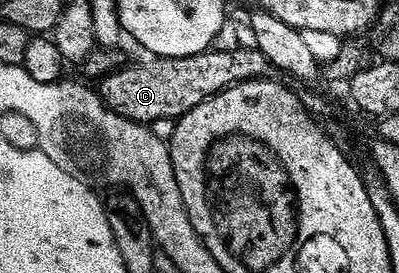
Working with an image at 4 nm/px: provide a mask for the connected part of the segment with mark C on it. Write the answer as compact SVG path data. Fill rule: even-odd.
M238 48L235 50L210 49L203 54L186 58L158 58L145 62L142 66L129 66L114 70L99 82L99 93L106 108L113 110L132 122L157 124L183 117L187 112L199 108L209 98L222 94L241 82L260 82L273 80L279 72L255 48Z

